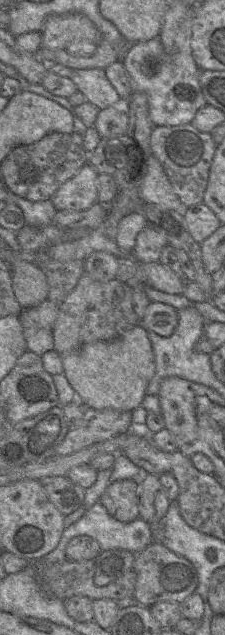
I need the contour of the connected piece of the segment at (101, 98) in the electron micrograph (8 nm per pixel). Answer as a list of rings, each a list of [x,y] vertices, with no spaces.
[[[72,69],[70,78],[86,100],[99,110],[122,105],[118,92],[105,74],[105,69]]]

